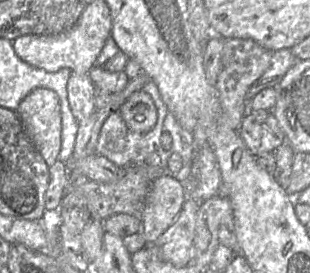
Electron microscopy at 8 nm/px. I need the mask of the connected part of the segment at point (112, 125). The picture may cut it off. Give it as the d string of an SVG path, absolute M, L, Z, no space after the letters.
M149 81L142 90L151 96L157 108L158 118L155 126L146 133L134 132L127 127L119 110L115 110L107 117L101 128L96 146L96 154L106 157L119 168L136 164L147 164L148 177L152 182L161 176L171 176L177 179L179 182L184 183L191 174L193 159L193 151L191 147L193 146L193 134L186 130L182 130L182 137L188 142L184 143L182 148L183 151L180 155L181 157L184 157L186 161L185 164L182 162L182 168L178 172L172 172L169 169L168 162L166 164L162 163L157 152L159 147L162 148L161 135L164 132L164 120L168 114L168 109L164 104L158 87L154 82Z

